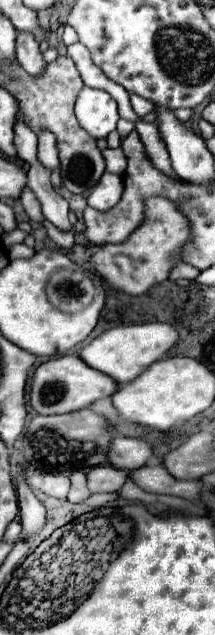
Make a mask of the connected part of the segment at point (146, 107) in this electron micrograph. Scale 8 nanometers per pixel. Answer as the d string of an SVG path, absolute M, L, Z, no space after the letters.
M130 94L130 102L132 102L132 108L134 108L134 112L136 112L138 116L150 114L150 112L152 112L152 106L154 106L154 104L150 104L148 100L144 100L144 98L138 98L136 94Z

